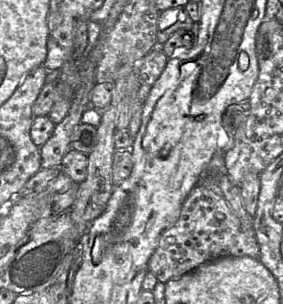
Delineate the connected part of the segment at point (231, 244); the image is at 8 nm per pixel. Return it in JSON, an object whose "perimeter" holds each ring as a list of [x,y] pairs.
{"perimeter":[[[195,185],[182,204],[178,220],[161,234],[158,246],[148,261],[148,269],[159,282],[167,283],[169,280],[179,278],[207,261],[224,256],[249,256],[259,259],[260,247],[255,230],[253,227],[243,225],[220,192]]]}

